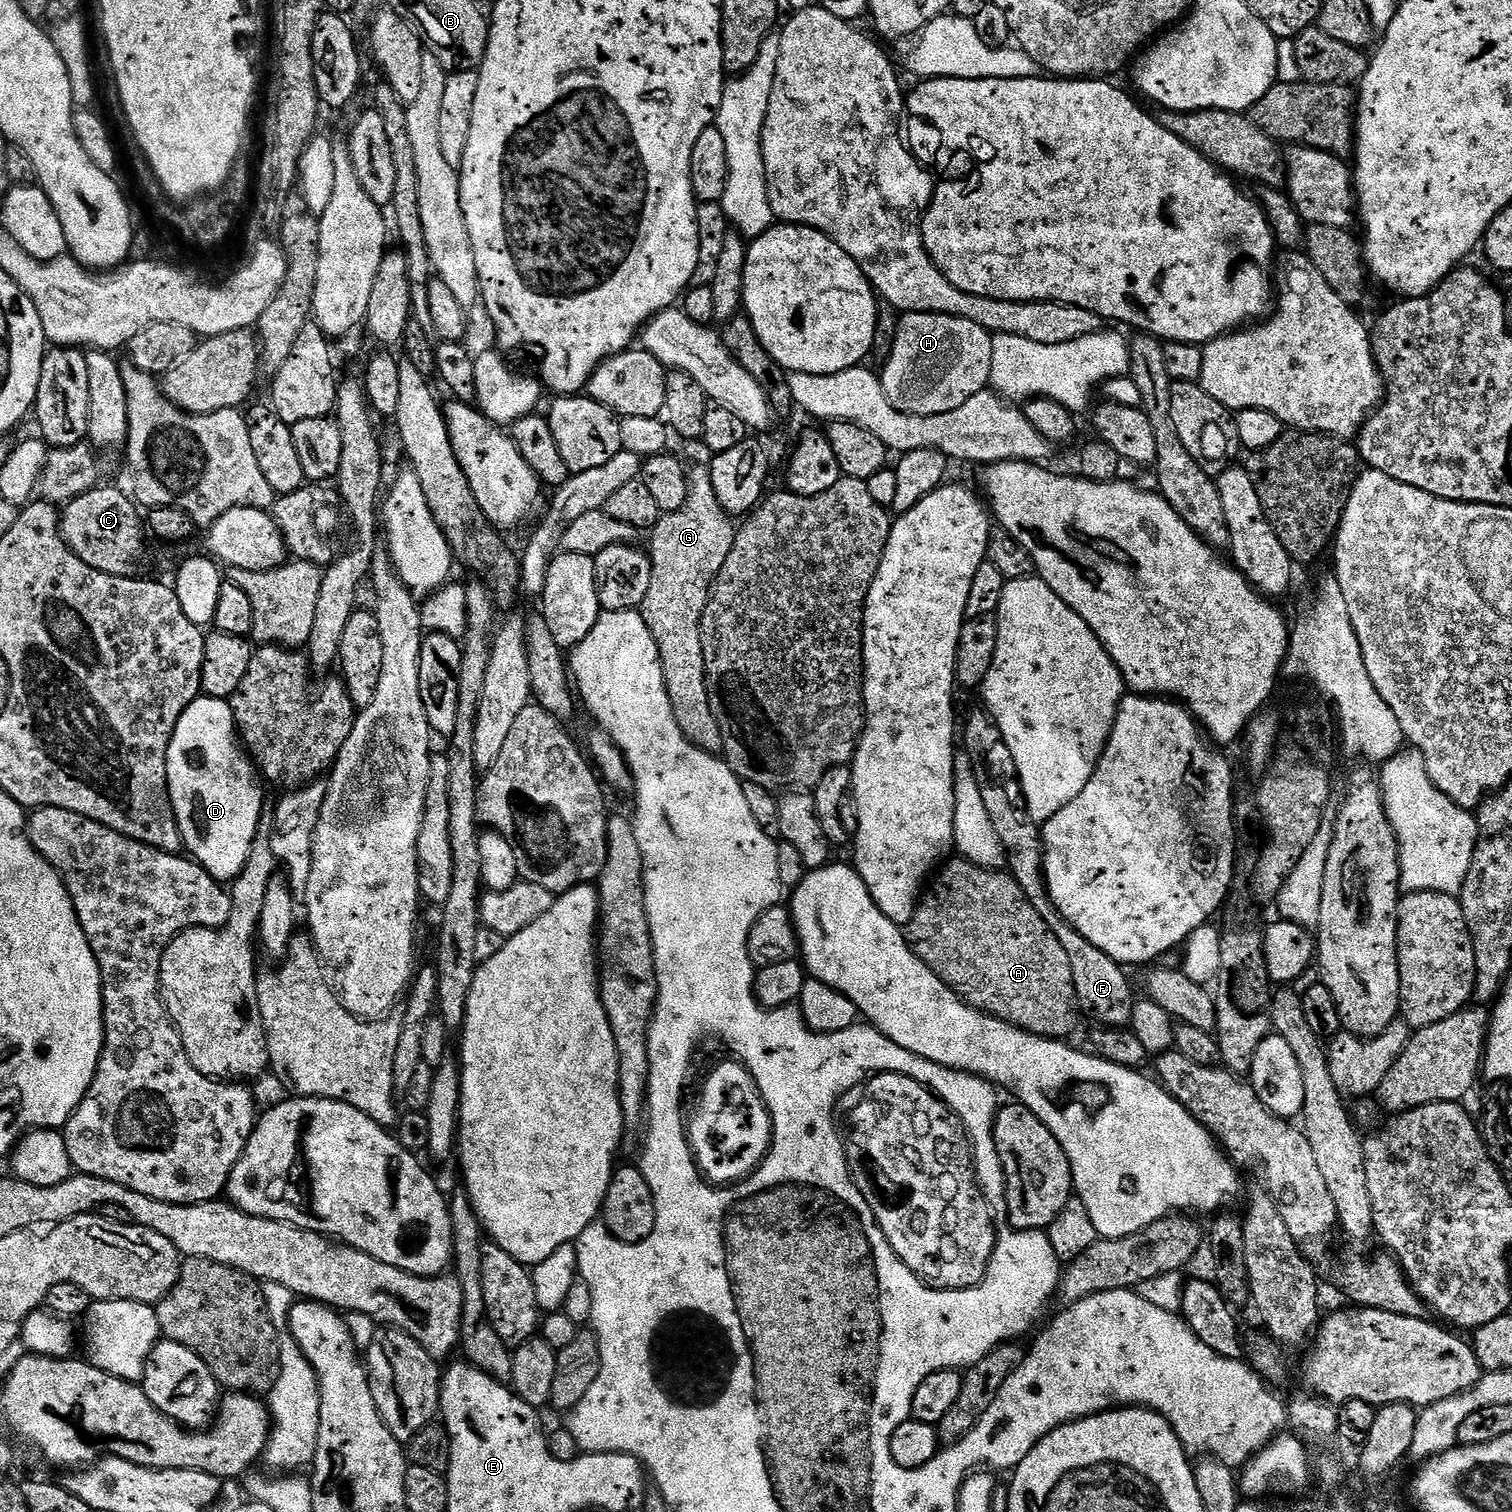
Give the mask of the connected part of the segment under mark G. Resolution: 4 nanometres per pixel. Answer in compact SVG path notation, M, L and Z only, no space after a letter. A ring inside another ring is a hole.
M711 467L687 469L688 497L677 512L663 513L650 530L652 536L652 577L650 590L638 609L640 616L650 626L654 642L660 651L662 674L670 694L670 706L682 734L694 746L713 754L723 753L722 730L710 706L706 682L706 666L702 654L700 619L706 610L708 593L716 580L726 554L734 546L737 525L733 517L718 502L714 494Z

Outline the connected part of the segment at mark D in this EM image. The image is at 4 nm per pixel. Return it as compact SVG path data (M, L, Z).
M201 694L197 696L196 701L184 711L182 718L178 718L178 726L172 735L170 750L166 758L166 774L168 775L168 797L172 800L172 809L176 815L180 833L184 839L184 848L186 849L187 855L195 860L197 864L201 864L216 880L221 882L231 882L235 880L238 873L242 870L242 866L246 866L246 858L250 854L250 846L256 837L258 822L260 821L262 810L266 807L266 800L264 800L265 785L262 783L262 777L256 765L252 763L247 751L245 751L243 747L238 746L236 719L232 713L232 705L228 700L219 700L213 696Z

